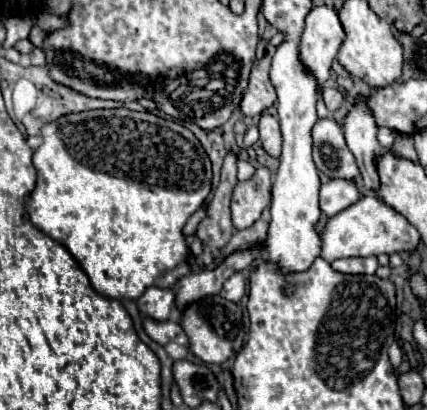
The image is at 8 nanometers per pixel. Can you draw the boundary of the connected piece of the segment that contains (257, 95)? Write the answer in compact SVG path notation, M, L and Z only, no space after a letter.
M260 40L256 48L256 60L250 72L250 82L248 90L240 102L240 110L244 116L260 116L264 110L274 106L276 102L276 92L270 84L268 70L270 70L270 60L274 56L276 48L270 46L266 40Z

